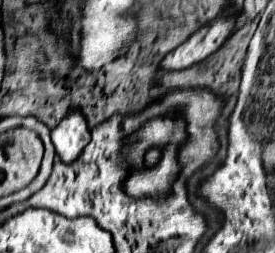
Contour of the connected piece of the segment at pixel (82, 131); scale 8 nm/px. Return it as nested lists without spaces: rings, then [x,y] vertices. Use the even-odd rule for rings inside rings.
[[[70,109],[66,117],[52,129],[50,135],[56,147],[56,155],[64,163],[72,163],[90,141],[88,123],[82,117],[82,111],[78,109]]]

